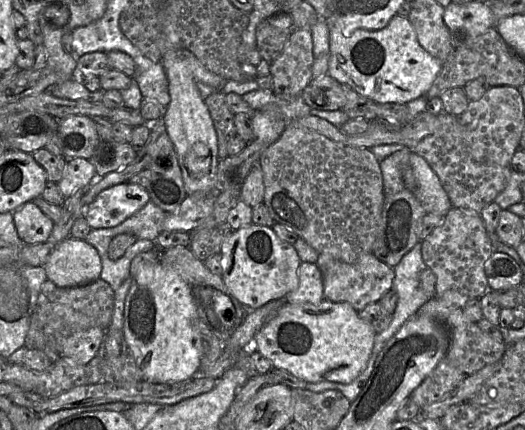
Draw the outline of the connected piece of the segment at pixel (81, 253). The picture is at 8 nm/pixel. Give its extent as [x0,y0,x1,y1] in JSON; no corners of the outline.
[44,237,102,288]

